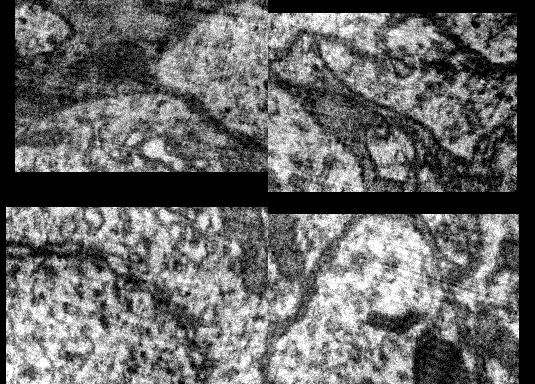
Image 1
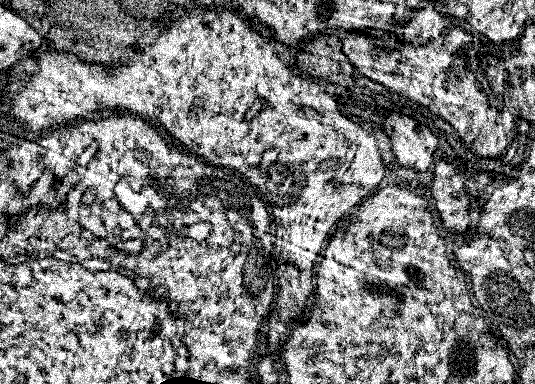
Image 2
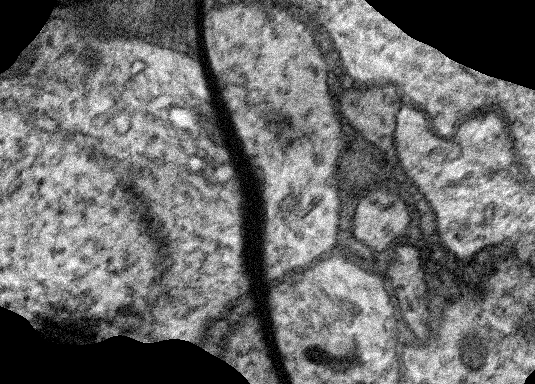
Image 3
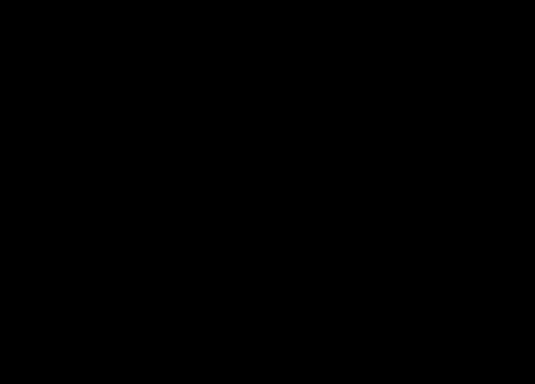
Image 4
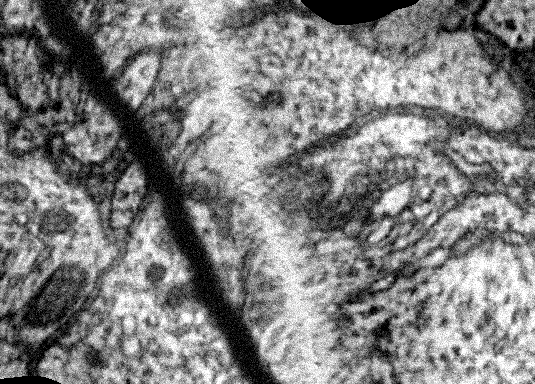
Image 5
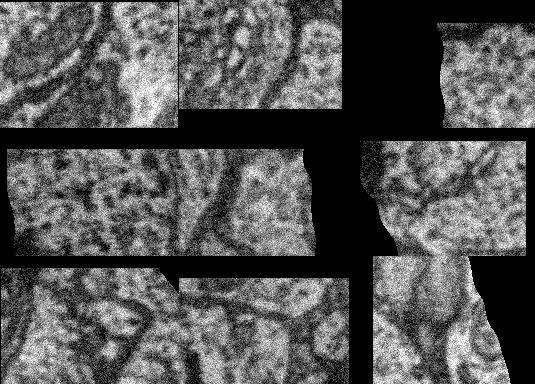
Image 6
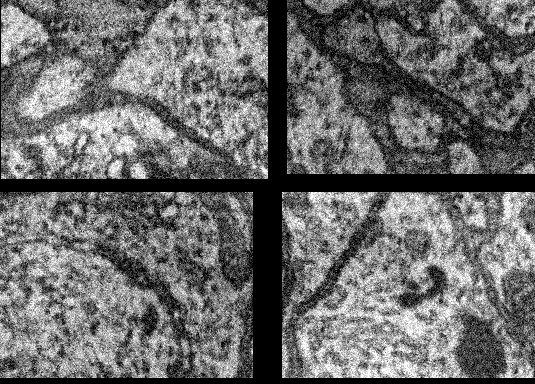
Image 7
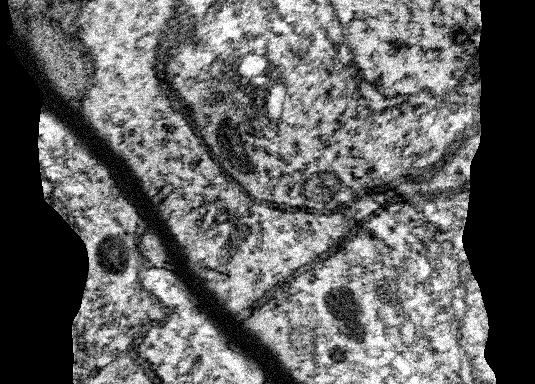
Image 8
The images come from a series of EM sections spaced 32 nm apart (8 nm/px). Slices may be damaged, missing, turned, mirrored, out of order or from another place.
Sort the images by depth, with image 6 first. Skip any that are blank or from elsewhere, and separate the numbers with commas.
6, 1, 3, 7, 2, 5, 8

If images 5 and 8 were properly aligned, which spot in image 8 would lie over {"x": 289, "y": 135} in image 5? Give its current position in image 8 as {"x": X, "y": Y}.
{"x": 197, "y": 164}

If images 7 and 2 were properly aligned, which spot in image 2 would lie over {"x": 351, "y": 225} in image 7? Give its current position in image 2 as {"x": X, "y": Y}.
{"x": 332, "y": 217}

